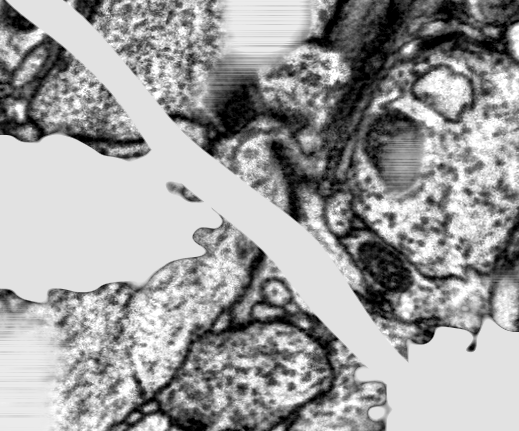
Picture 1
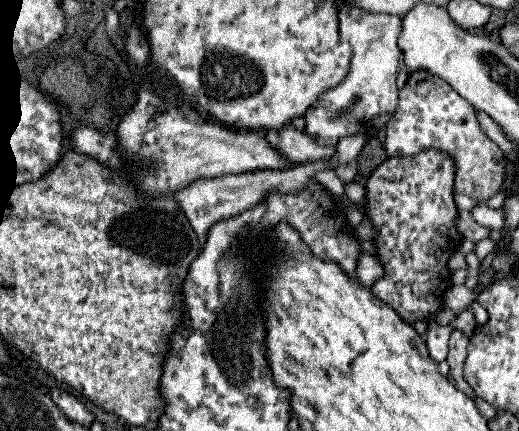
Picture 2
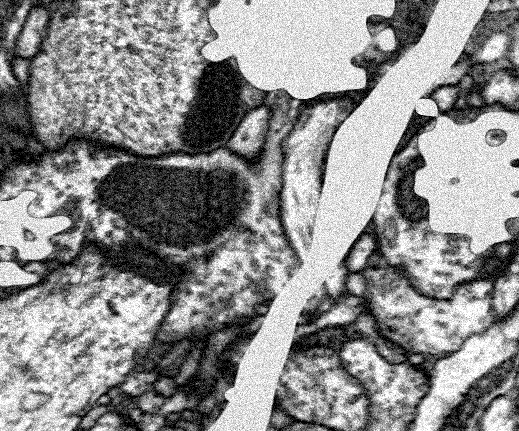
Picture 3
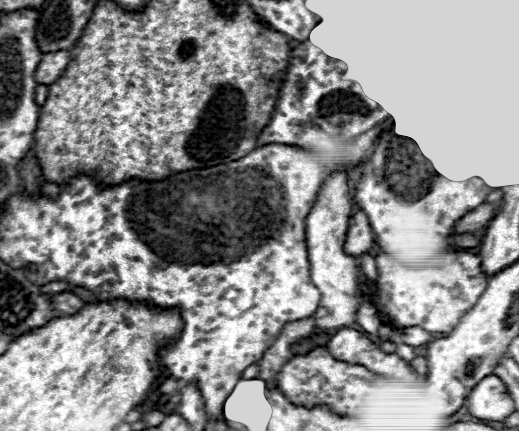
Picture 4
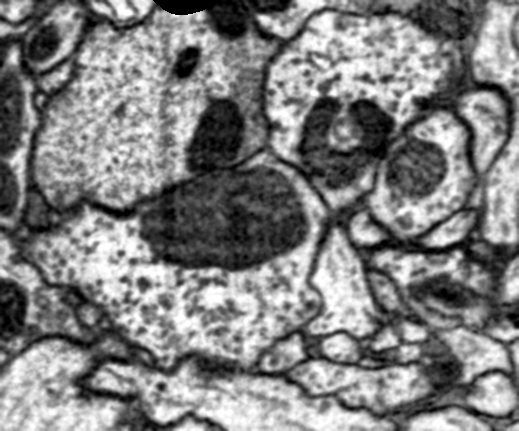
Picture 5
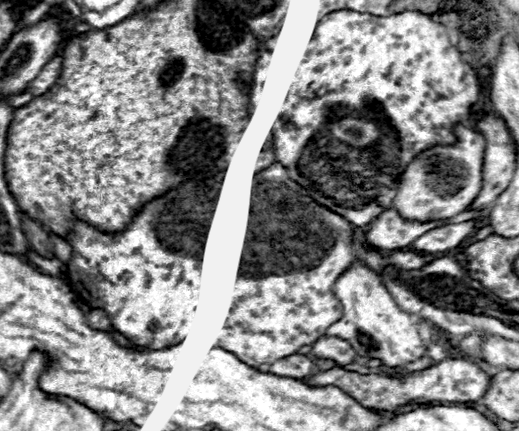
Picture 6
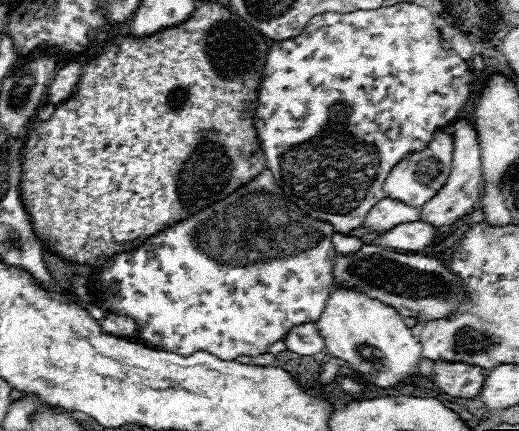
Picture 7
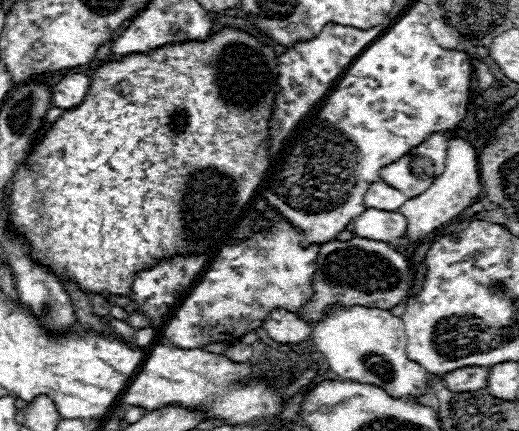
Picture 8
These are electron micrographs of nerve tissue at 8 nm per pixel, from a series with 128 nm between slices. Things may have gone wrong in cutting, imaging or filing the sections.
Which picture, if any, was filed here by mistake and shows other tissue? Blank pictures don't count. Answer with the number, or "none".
none

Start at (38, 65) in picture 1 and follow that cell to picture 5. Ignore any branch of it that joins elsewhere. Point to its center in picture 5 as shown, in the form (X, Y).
(55, 80)

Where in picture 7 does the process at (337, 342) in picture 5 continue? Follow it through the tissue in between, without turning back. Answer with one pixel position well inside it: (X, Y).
(305, 341)

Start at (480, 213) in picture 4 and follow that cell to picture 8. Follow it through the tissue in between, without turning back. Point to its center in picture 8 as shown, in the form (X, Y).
(380, 227)

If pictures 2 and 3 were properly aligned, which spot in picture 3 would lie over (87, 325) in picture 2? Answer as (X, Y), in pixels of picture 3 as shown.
(114, 41)

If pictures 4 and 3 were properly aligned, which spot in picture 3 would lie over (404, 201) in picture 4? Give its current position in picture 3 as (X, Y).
(419, 217)

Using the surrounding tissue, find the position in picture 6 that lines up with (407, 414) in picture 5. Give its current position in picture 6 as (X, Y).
(420, 419)

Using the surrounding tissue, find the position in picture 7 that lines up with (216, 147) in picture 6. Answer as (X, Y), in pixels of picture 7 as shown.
(228, 152)

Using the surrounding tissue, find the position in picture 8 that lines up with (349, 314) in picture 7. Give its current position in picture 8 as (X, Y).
(342, 308)

